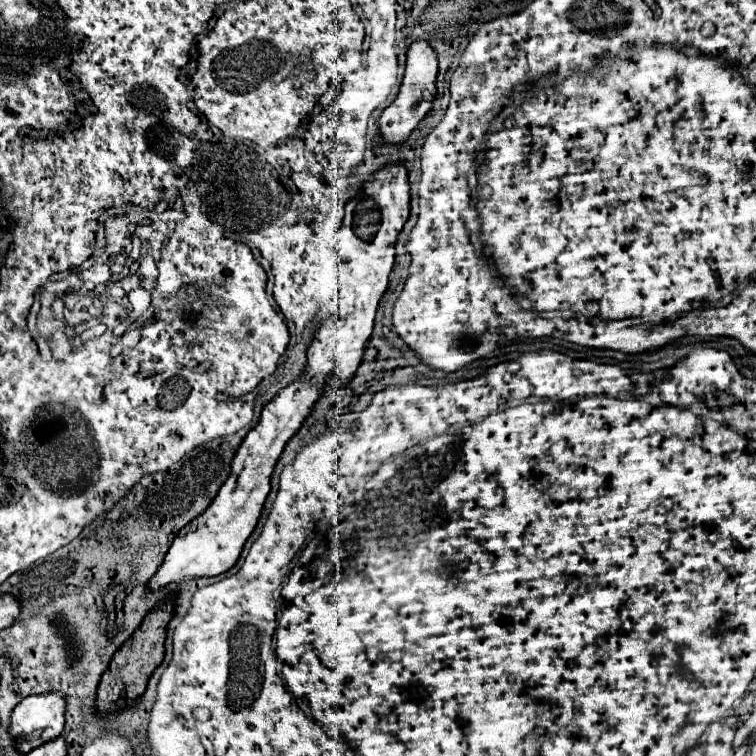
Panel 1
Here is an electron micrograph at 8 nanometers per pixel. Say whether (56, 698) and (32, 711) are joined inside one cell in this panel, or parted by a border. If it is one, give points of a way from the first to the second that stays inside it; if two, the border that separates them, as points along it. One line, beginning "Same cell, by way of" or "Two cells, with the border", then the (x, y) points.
Same cell, by way of (44, 706)

